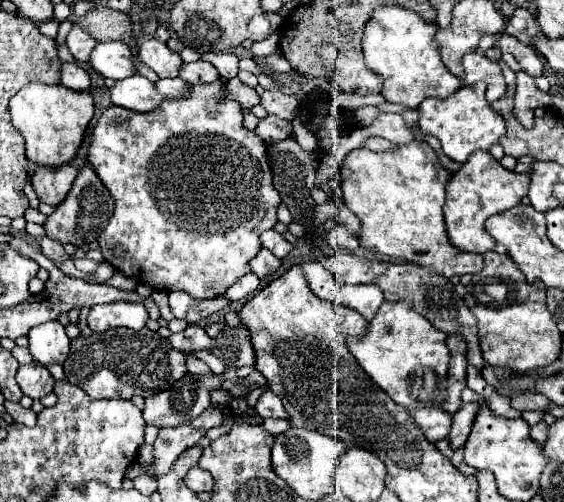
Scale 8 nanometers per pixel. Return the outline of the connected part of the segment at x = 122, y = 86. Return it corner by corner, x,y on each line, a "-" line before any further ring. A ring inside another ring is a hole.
133,75
127,79
115,81
115,85
109,89
111,103
119,107
127,107
131,111
153,111
157,103
161,103
161,95
153,87
153,83
141,75

